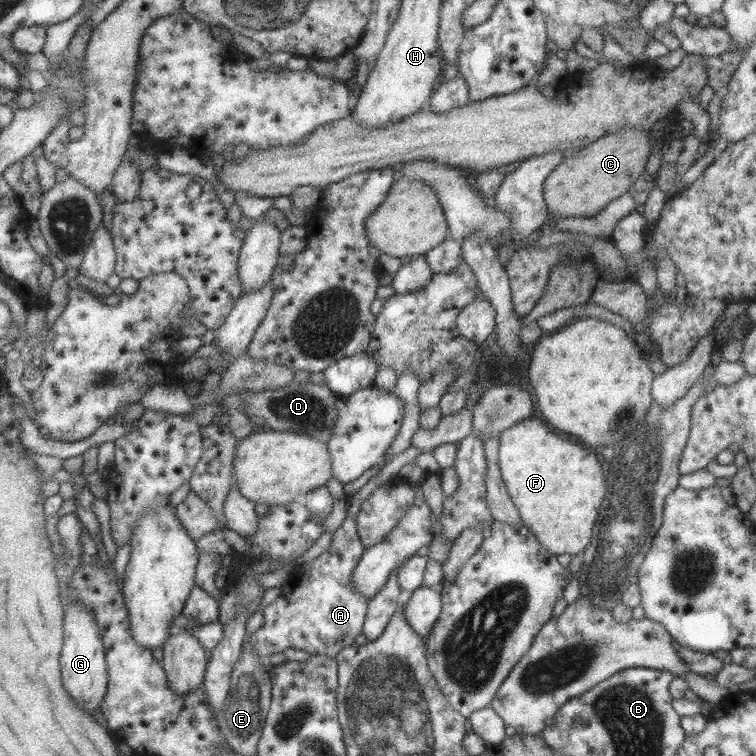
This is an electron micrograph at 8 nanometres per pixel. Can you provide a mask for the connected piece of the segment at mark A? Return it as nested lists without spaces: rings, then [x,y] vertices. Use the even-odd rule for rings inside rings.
[[[346,513],[331,538],[327,551],[309,562],[294,565],[279,587],[280,593],[275,602],[262,609],[263,625],[245,636],[241,651],[253,649],[264,662],[270,654],[282,653],[286,648],[333,658],[342,648],[353,645],[355,636],[361,634],[368,599],[353,589],[350,578],[351,570],[365,547],[357,535],[355,519],[349,513]]]

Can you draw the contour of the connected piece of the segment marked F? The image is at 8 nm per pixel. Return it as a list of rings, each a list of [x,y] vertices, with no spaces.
[[[533,416],[523,418],[499,433],[497,456],[503,486],[507,489],[523,525],[531,530],[541,546],[554,555],[577,555],[589,544],[593,524],[607,490],[603,468],[597,462],[597,456],[589,454],[587,450],[553,434],[543,420]]]

